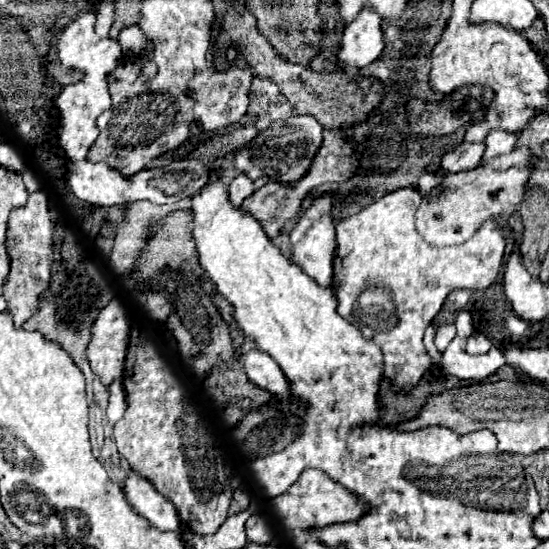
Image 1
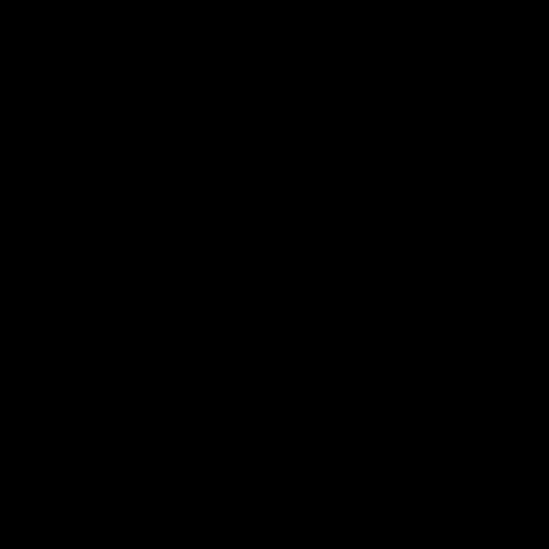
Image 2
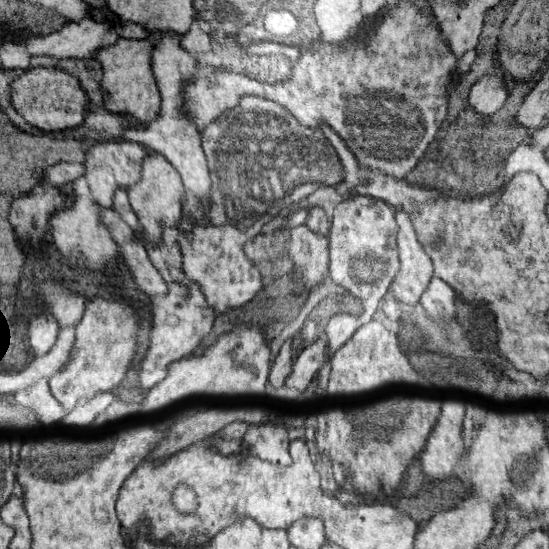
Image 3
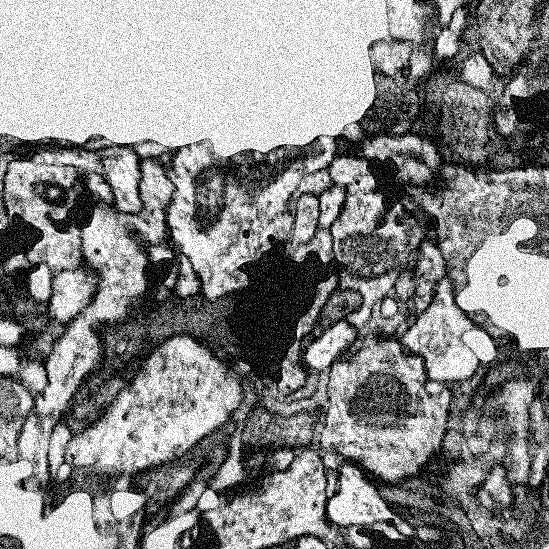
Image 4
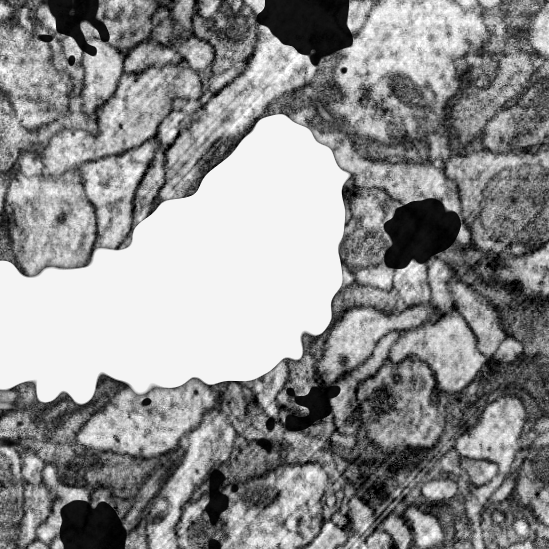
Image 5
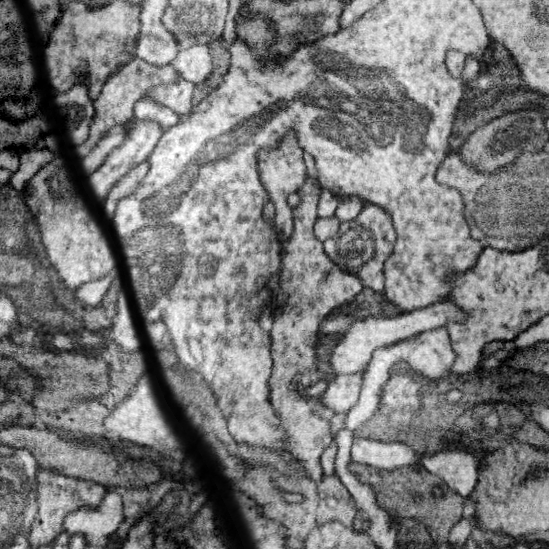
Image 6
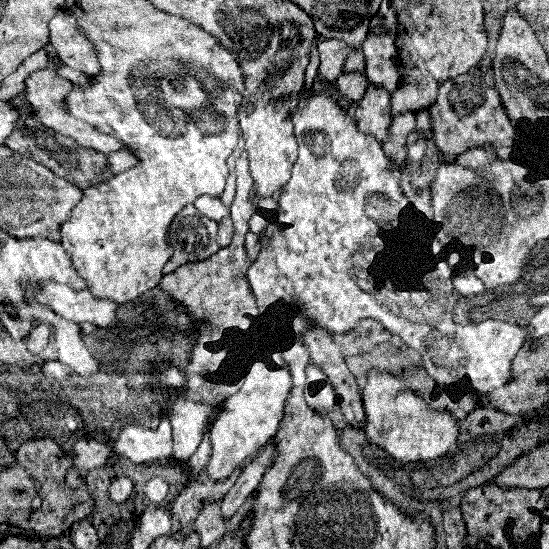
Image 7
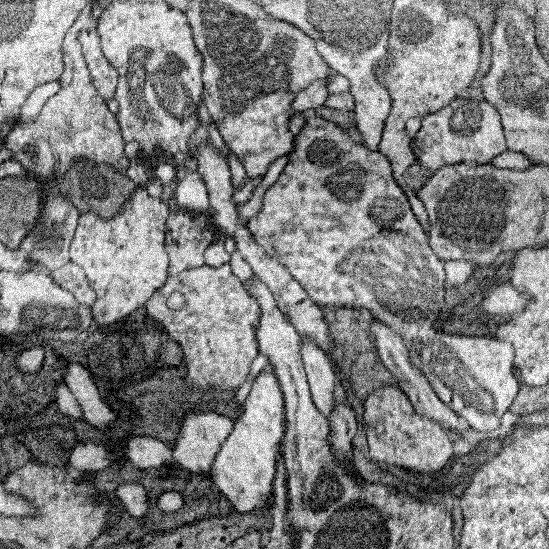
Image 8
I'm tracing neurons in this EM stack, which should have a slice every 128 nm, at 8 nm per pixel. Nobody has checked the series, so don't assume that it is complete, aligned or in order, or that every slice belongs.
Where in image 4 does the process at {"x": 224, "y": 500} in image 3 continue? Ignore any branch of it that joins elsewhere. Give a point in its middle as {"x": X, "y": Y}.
{"x": 262, "y": 512}

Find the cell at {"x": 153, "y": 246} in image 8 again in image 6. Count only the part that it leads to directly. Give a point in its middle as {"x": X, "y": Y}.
{"x": 372, "y": 105}

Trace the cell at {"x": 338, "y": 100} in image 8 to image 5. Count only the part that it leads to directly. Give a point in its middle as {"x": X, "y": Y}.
{"x": 143, "y": 99}

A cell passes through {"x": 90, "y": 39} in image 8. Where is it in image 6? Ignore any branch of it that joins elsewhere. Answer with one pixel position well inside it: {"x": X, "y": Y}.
{"x": 455, "y": 61}

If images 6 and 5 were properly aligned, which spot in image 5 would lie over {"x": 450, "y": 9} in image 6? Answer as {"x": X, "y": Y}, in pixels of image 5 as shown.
{"x": 457, "y": 6}

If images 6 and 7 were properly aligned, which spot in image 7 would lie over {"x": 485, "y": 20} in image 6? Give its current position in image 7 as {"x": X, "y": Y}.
{"x": 41, "y": 16}

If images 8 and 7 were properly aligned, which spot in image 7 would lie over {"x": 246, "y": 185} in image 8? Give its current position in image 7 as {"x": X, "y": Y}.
{"x": 263, "y": 185}

